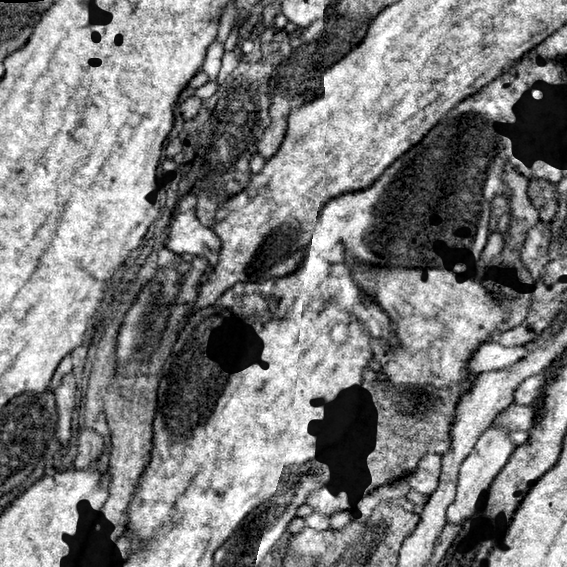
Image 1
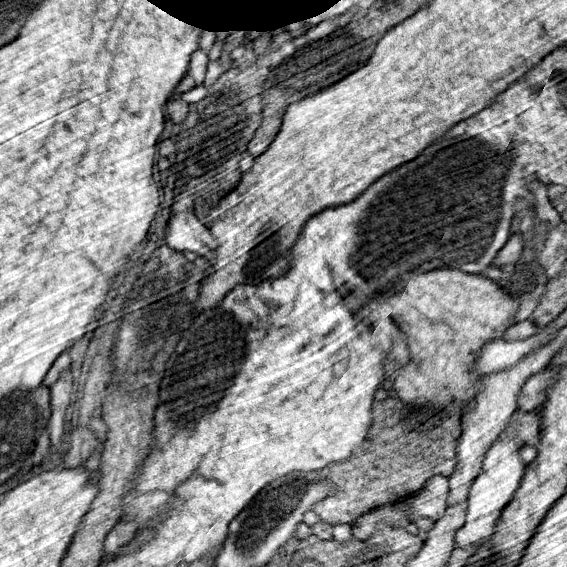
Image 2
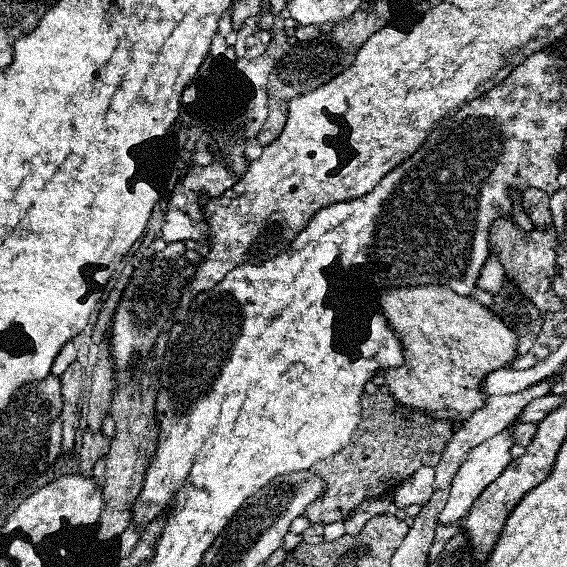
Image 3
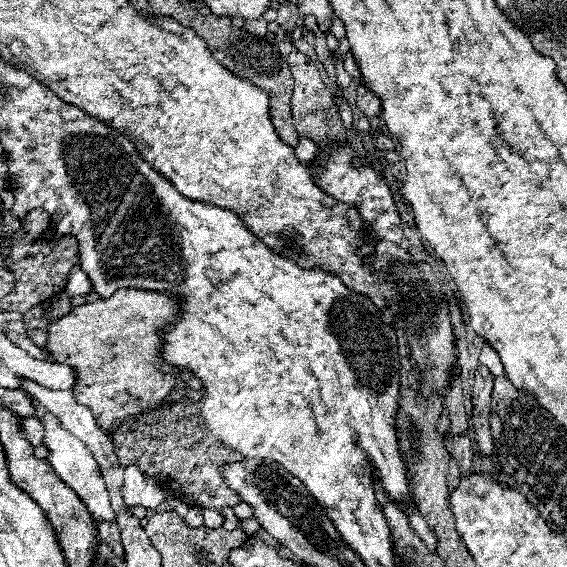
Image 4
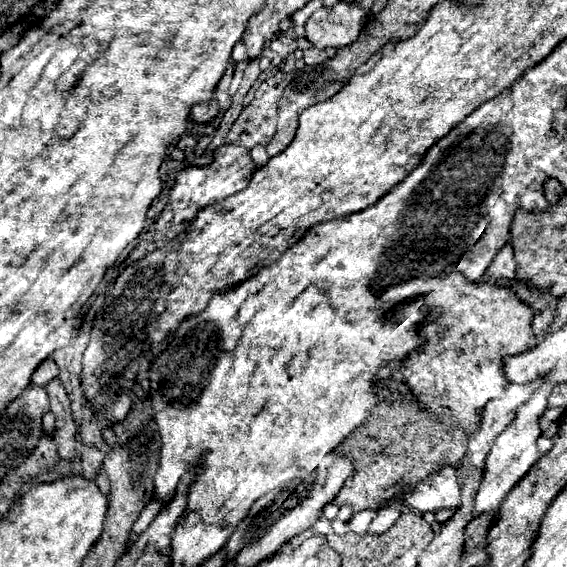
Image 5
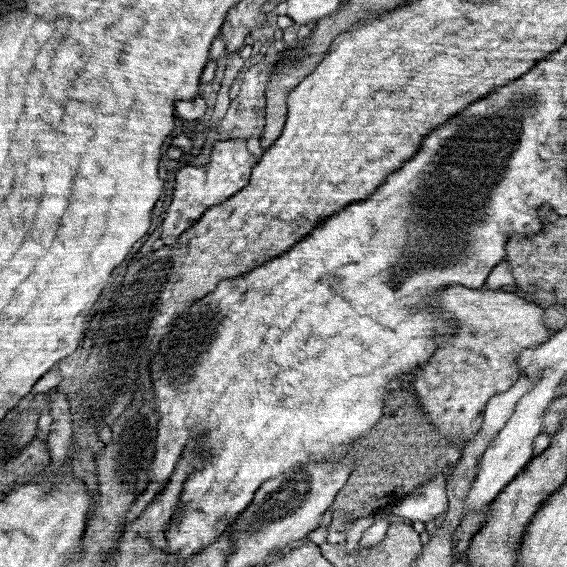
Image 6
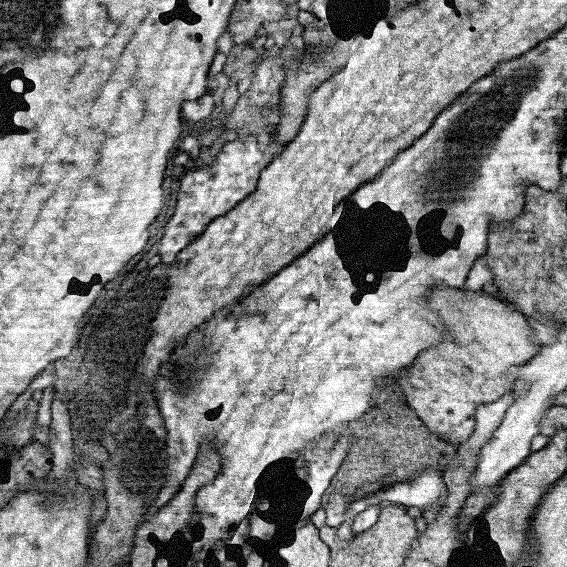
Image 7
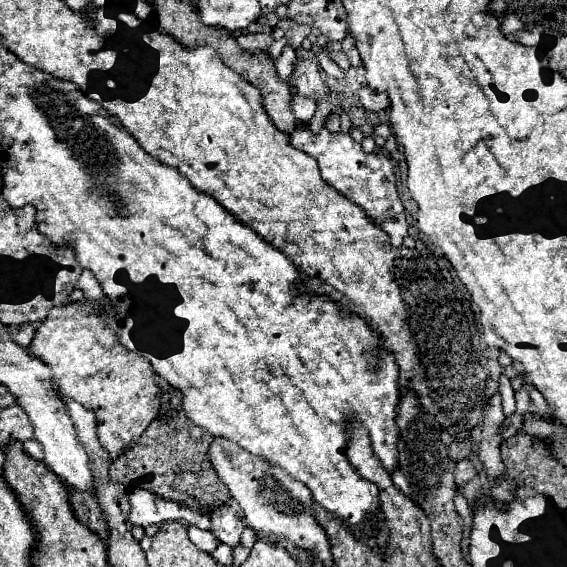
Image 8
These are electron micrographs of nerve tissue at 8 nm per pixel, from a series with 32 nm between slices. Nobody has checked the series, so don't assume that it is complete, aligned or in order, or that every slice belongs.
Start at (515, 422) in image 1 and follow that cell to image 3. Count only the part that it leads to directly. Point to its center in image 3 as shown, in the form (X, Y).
(523, 433)

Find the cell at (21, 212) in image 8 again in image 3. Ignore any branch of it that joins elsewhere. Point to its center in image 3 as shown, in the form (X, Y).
(532, 262)

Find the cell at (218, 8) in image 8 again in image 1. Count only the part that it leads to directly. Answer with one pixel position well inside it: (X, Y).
(315, 1)

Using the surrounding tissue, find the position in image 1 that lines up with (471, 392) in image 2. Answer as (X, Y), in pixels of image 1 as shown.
(467, 386)

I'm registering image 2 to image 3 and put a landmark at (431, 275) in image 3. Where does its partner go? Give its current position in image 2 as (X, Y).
(440, 261)

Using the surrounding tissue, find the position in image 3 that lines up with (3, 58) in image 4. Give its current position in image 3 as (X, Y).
(563, 34)

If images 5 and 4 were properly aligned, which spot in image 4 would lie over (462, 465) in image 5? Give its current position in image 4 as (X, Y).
(118, 468)

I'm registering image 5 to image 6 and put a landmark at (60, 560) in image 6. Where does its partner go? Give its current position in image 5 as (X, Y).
(79, 565)

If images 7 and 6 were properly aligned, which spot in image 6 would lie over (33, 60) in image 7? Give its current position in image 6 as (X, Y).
(14, 26)

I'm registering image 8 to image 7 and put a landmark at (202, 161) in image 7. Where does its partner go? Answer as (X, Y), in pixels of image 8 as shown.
(373, 150)

